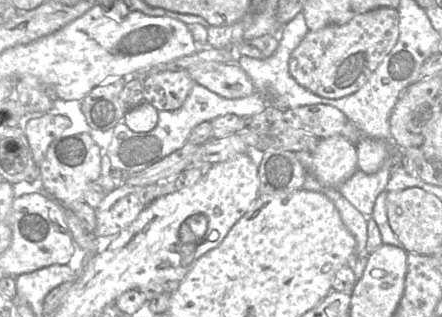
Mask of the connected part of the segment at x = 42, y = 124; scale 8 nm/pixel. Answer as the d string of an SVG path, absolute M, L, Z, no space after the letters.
M44 115L29 119L23 123L23 129L28 139L33 159L39 167L49 145L71 126L71 121L64 115Z

